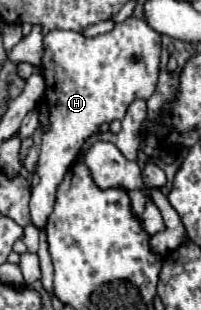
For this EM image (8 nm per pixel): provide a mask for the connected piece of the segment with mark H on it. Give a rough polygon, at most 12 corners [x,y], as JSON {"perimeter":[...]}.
{"perimeter":[[134,16],[44,36],[50,128],[30,222],[84,140],[152,96],[160,34]]}

